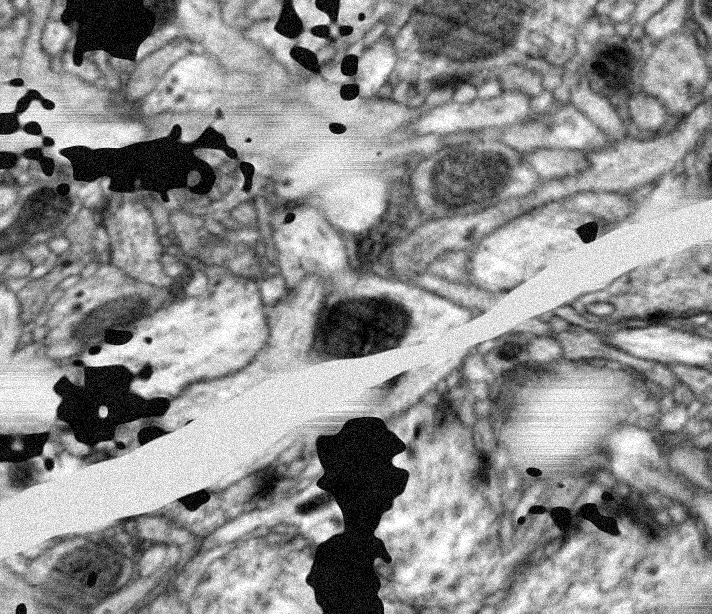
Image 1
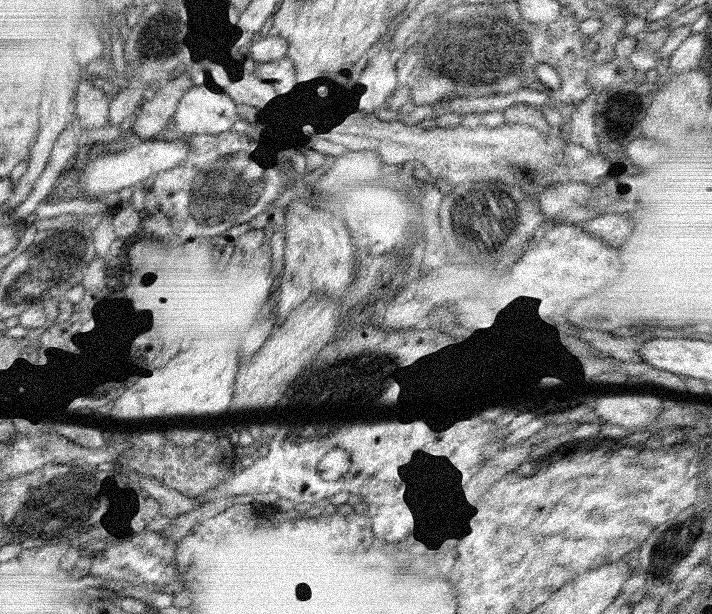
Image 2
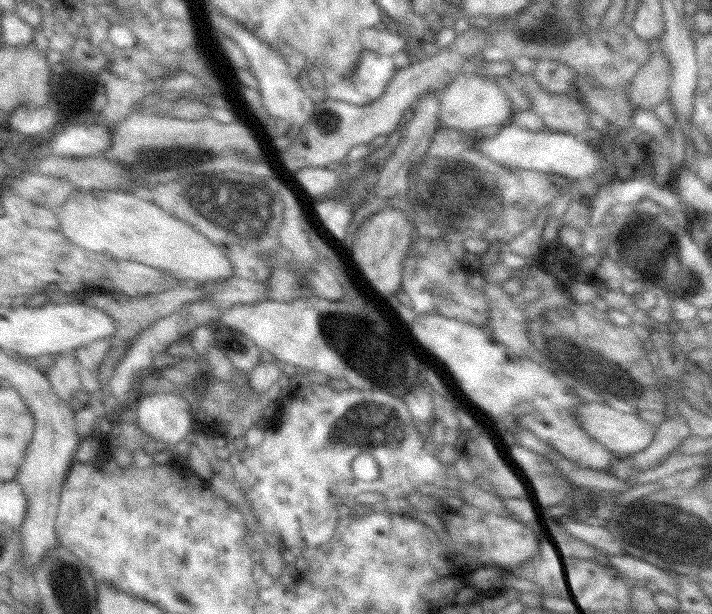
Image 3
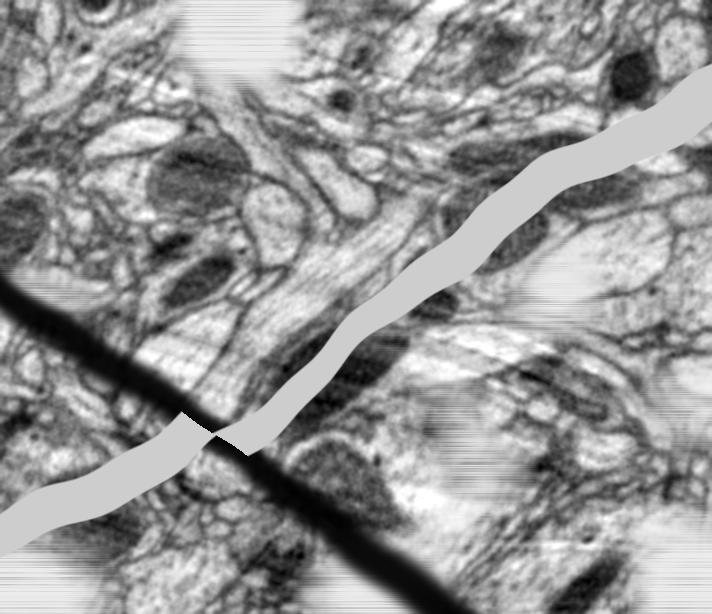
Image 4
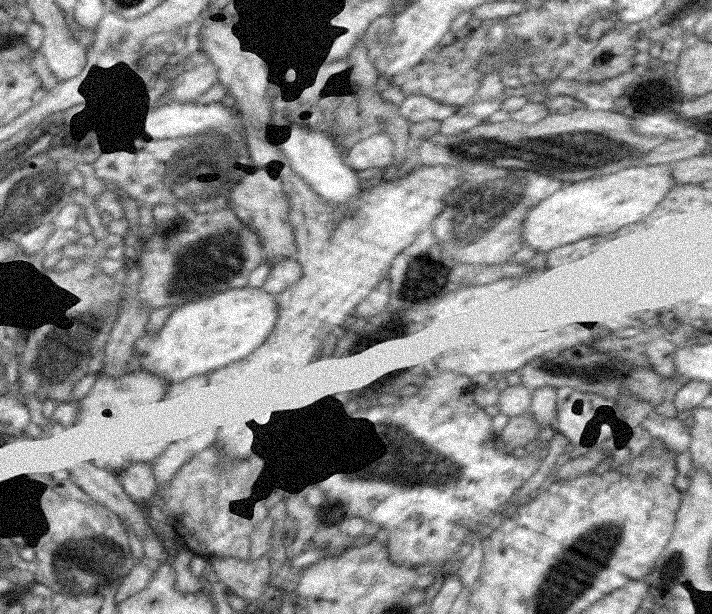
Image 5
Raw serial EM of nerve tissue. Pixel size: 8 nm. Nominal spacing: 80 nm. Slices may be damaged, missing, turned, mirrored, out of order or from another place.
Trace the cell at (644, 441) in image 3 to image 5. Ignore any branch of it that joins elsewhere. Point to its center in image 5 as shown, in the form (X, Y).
(115, 403)

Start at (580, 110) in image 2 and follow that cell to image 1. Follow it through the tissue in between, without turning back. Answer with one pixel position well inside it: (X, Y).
(596, 110)

